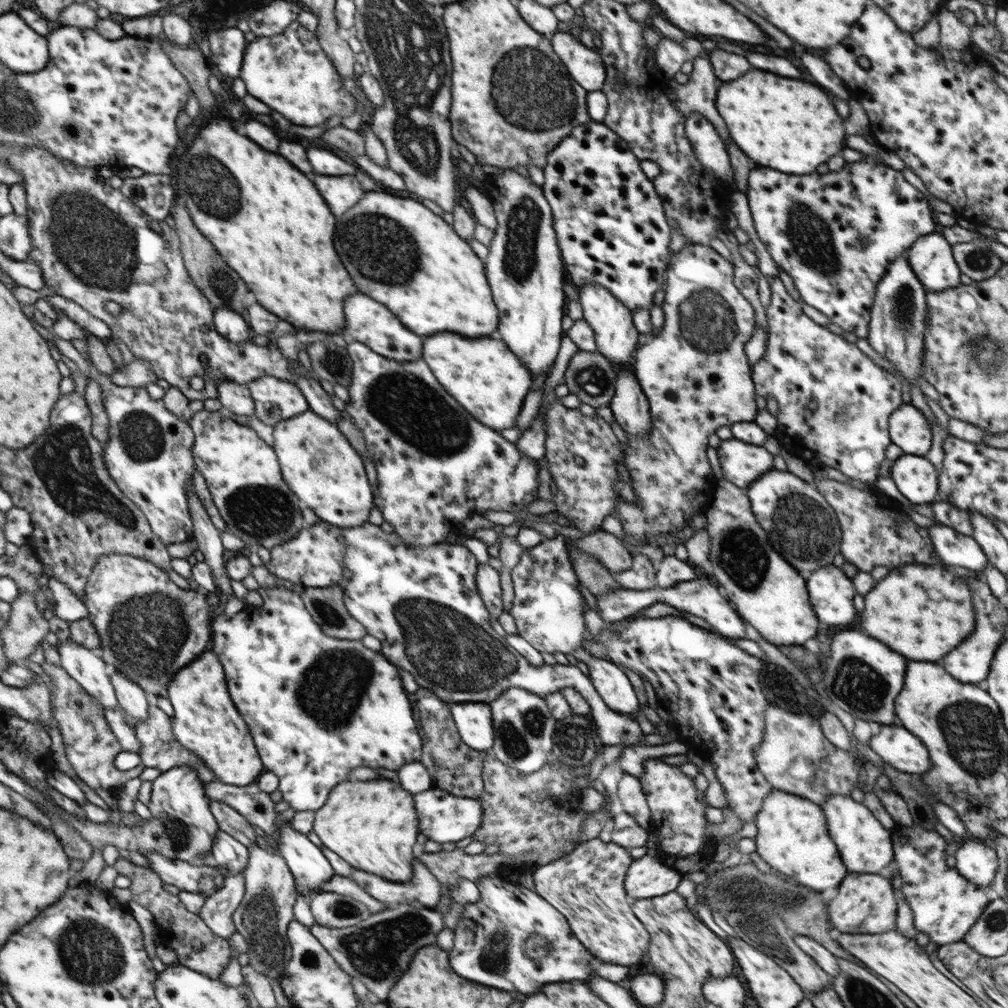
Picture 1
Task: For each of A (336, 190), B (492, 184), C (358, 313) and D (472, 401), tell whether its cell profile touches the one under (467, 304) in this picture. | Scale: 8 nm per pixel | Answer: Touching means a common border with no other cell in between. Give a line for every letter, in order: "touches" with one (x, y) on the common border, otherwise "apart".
A: touches (352, 207)
B: touches (492, 298)
C: touches (391, 313)
D: touches (458, 334)

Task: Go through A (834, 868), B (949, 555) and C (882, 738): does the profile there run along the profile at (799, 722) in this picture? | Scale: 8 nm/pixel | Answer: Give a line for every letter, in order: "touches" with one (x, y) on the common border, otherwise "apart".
A: touches (797, 795)
B: apart
C: apart

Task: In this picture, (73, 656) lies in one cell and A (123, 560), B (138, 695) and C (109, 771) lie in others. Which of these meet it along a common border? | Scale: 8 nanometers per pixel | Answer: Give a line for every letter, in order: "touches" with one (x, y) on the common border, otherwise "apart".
A: touches (105, 663)
B: touches (112, 686)
C: touches (82, 687)

